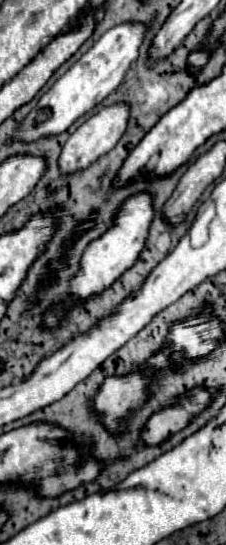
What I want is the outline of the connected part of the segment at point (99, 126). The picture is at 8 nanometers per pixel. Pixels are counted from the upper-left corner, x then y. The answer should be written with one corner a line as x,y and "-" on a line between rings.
119,101
119,103
113,103
111,107
103,107
99,109
95,115
91,115
65,143
63,151
61,151
61,157
59,157
59,169
63,173
73,173
77,169
85,169
89,167
95,159
99,159
101,155
109,153
113,149
113,145
117,145
117,141
121,139
121,135
125,133
127,129
127,121
129,121
129,103
125,101

